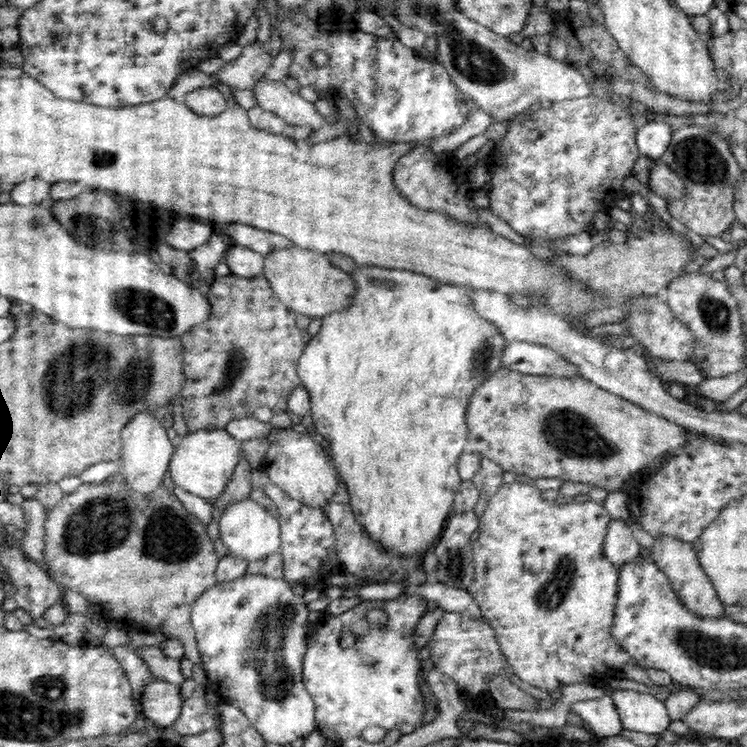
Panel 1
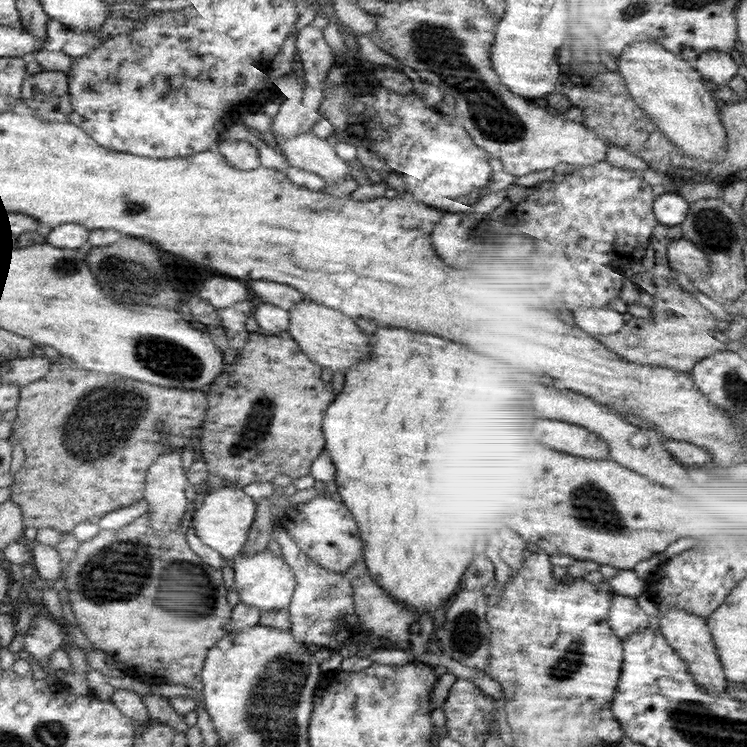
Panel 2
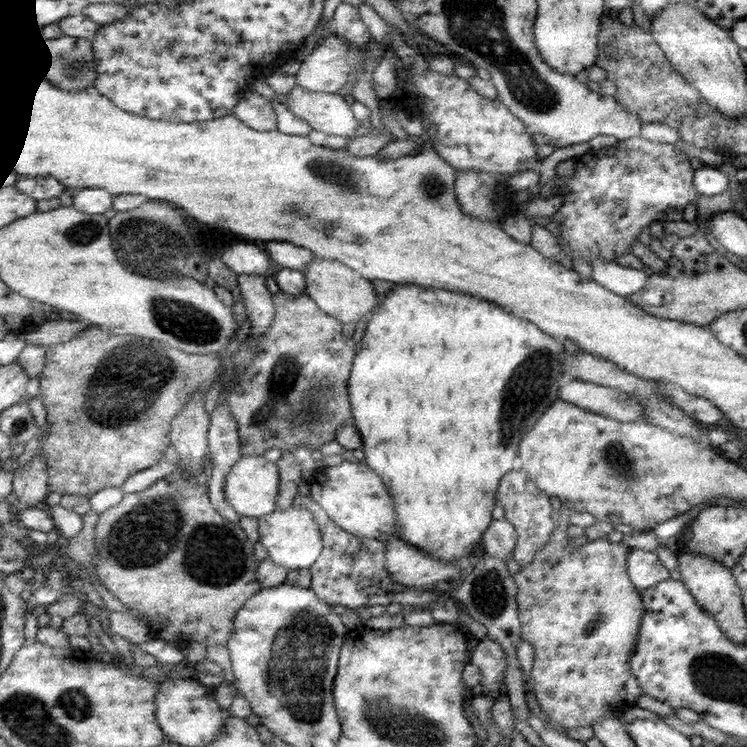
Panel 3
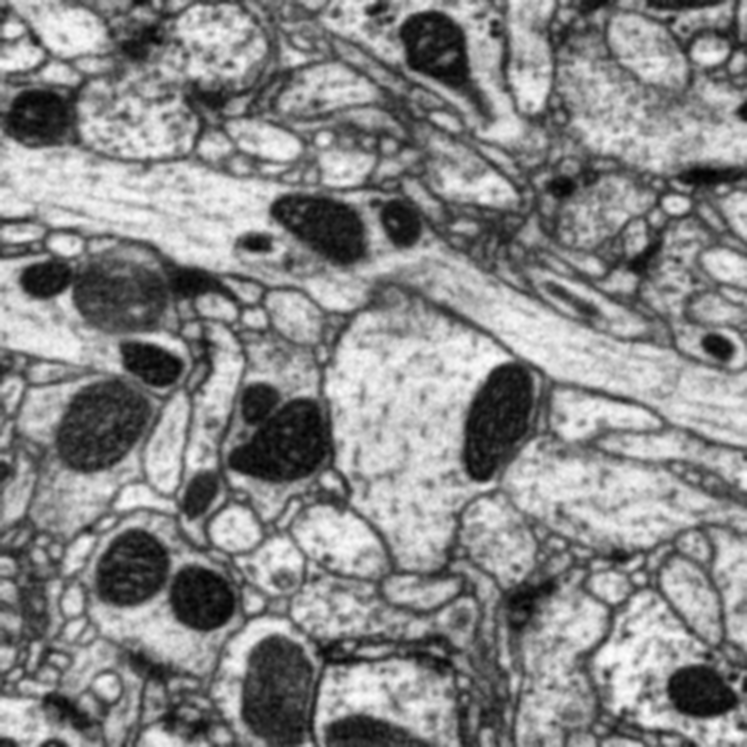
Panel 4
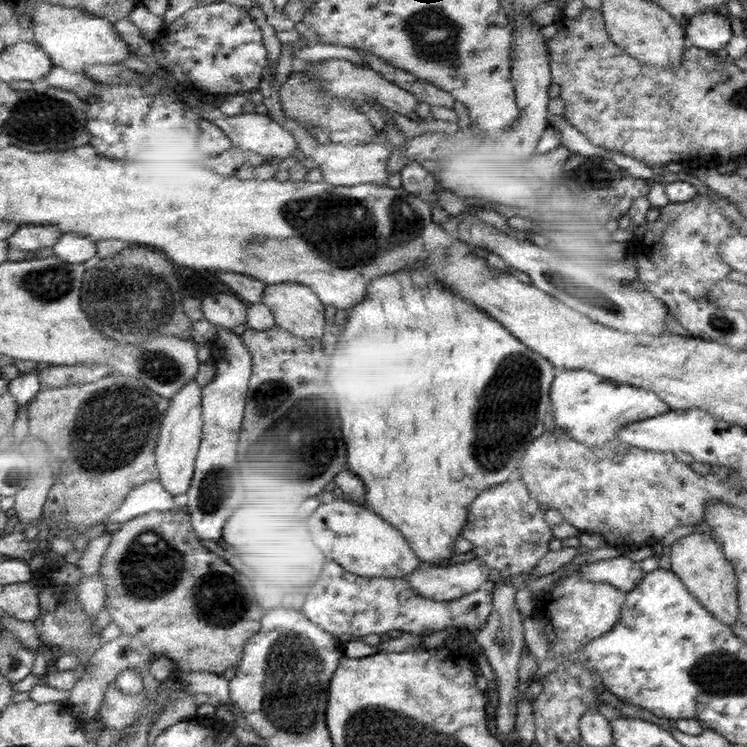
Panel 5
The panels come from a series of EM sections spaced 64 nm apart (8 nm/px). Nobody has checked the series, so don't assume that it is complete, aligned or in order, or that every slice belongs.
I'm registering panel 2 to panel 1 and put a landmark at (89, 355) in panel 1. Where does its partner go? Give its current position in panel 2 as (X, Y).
(113, 403)

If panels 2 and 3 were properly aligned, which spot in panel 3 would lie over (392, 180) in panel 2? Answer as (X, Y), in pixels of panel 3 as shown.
(411, 142)

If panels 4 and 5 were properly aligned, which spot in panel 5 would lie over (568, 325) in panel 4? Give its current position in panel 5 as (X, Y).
(575, 314)

